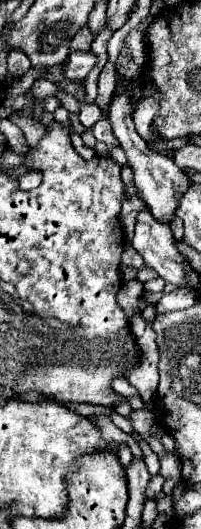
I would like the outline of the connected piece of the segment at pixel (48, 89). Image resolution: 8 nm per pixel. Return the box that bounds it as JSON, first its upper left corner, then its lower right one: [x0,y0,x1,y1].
[29,79,63,99]

